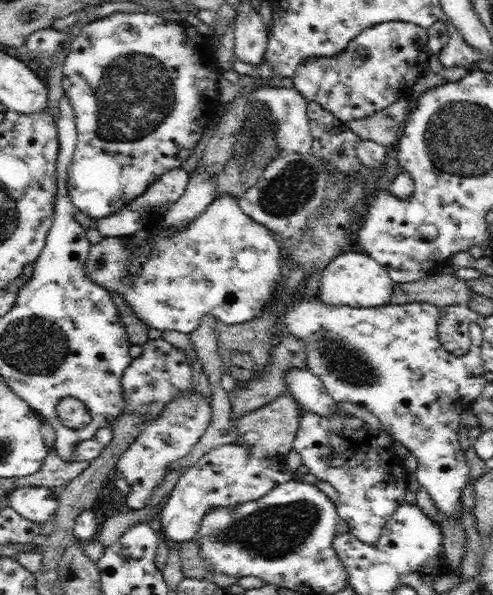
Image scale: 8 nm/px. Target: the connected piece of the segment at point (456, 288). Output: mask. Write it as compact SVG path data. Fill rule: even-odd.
M438 275L424 277L411 283L395 283L390 303L406 303L414 301L426 301L435 304L438 308L452 305L466 305L470 302L470 294L473 292L460 281L458 276Z

